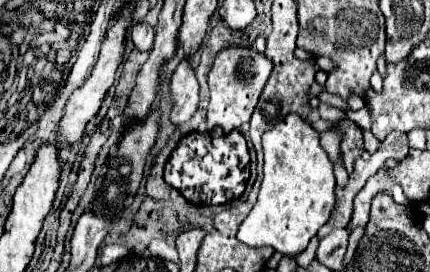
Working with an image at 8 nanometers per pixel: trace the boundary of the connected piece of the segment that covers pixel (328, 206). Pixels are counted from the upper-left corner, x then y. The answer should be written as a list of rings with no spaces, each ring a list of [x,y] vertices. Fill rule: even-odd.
[[[286,116],[276,128],[264,132],[264,178],[258,192],[258,202],[254,204],[248,218],[240,224],[236,238],[246,246],[270,246],[284,256],[296,256],[306,250],[308,242],[316,236],[316,232],[328,222],[330,212],[334,210],[334,172],[328,154],[320,146],[320,134],[298,116]]]

